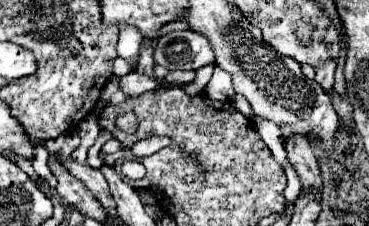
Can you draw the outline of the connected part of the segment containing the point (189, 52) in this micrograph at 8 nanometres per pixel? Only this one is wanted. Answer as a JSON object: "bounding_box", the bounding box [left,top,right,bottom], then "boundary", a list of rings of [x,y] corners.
{"bounding_box":[154,30,216,70],"boundary":[[[182,30],[170,32],[158,40],[154,60],[168,70],[198,70],[214,64],[216,58],[206,36],[192,30]]]}

